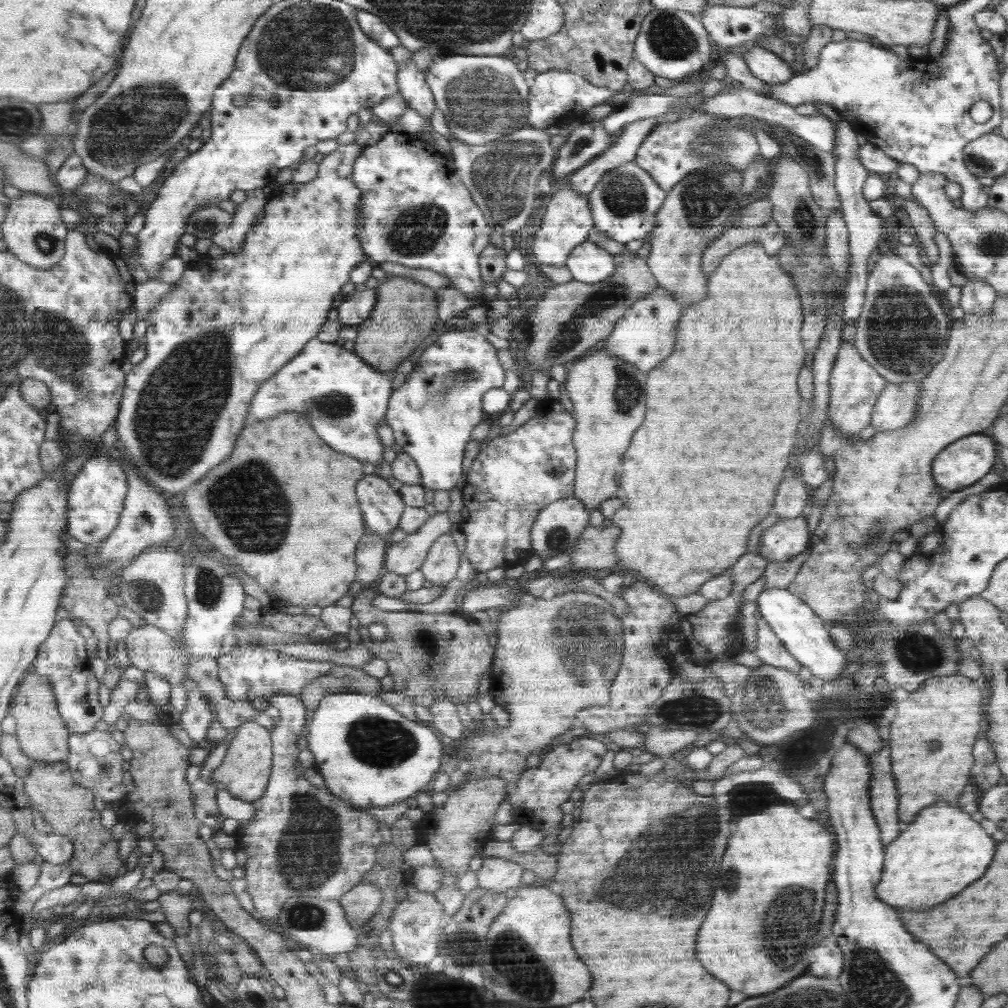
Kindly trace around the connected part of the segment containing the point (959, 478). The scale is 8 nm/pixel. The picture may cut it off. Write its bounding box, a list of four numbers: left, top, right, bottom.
[932,433,996,493]

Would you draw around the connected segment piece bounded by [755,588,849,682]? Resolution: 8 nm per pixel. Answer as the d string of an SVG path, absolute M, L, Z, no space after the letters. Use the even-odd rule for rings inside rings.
M769 588L764 589L755 602L759 615L766 620L788 652L812 672L813 678L832 682L843 677L844 667L849 663L846 662L846 654L838 650L830 633L824 628L820 615L816 616L805 601L800 600L799 596L789 590Z

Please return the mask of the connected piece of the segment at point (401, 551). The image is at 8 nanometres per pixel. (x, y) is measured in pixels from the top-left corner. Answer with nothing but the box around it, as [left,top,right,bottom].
[384,511,452,575]

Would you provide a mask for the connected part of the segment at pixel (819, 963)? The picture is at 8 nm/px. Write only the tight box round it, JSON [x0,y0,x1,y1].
[810,934,843,979]

